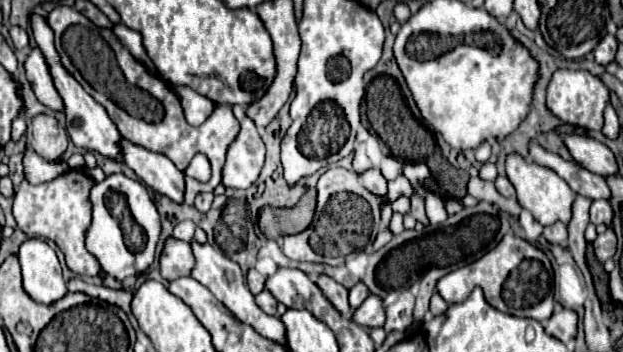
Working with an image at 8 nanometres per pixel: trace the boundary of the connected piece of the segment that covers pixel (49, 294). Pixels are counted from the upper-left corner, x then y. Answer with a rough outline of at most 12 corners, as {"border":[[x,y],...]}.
{"border":[[43,239],[19,249],[23,287],[37,303],[67,293],[55,251]]}

